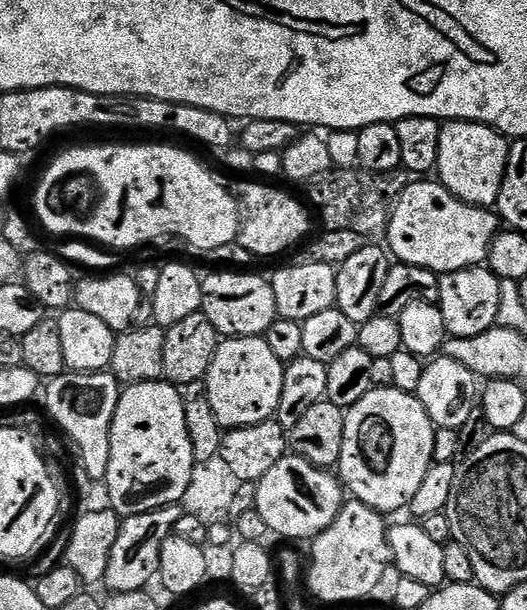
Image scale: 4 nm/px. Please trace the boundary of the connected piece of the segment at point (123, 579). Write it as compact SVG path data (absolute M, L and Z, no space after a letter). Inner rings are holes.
M182 505L162 506L144 514L123 518L119 524L113 552L109 552L109 568L105 568L102 585L108 586L111 594L146 591L147 585L156 581L161 564L161 544L175 533L177 520L185 513Z

